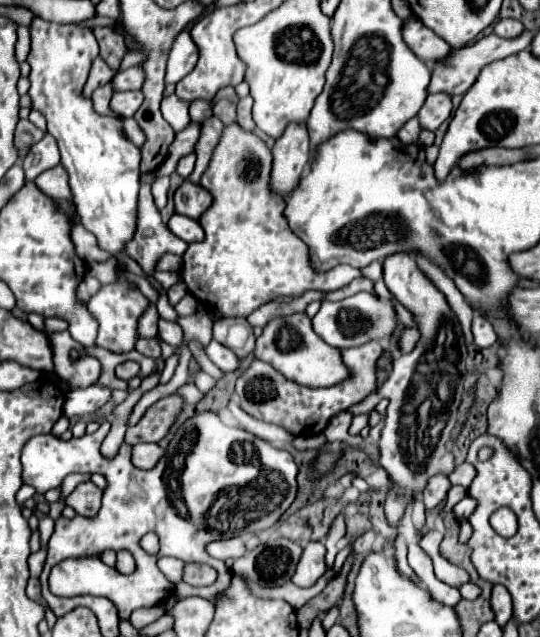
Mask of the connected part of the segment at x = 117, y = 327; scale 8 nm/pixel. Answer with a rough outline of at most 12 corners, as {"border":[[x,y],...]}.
{"border":[[120,277],[88,309],[98,319],[96,345],[114,353],[136,343],[148,299]]}

